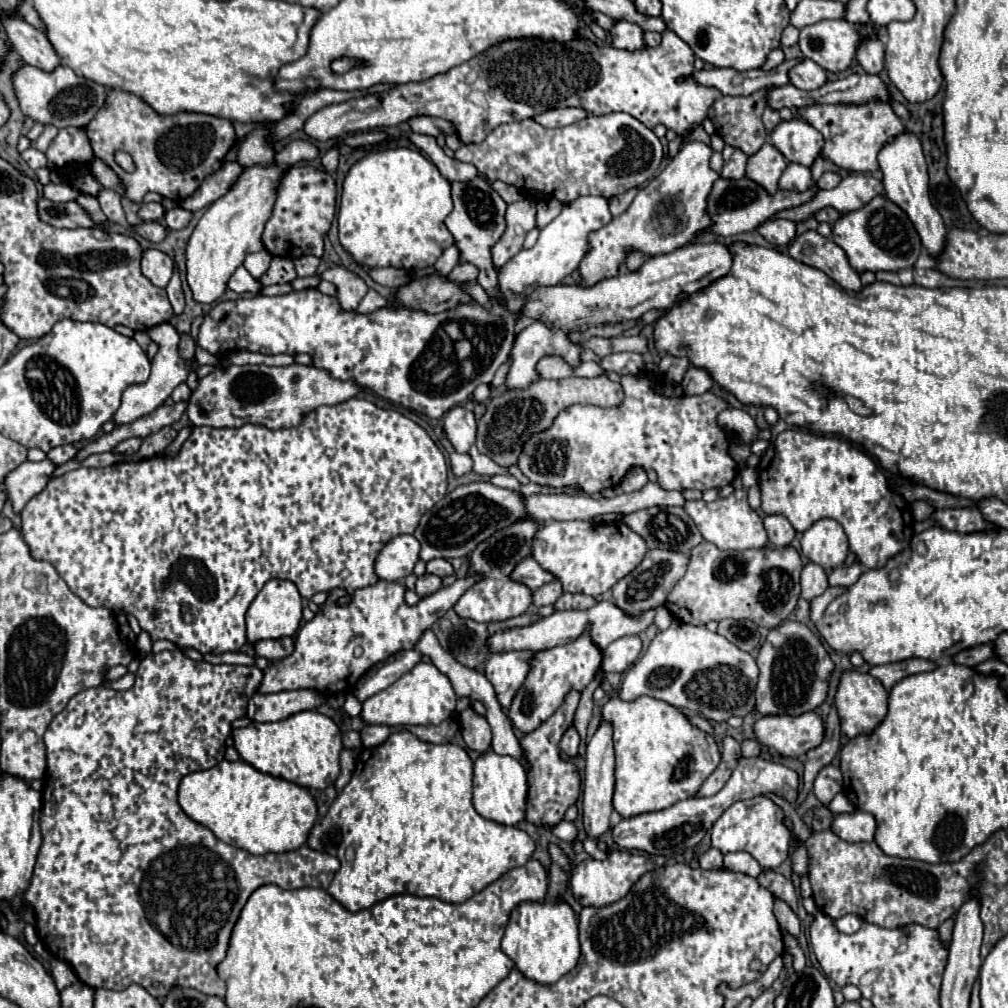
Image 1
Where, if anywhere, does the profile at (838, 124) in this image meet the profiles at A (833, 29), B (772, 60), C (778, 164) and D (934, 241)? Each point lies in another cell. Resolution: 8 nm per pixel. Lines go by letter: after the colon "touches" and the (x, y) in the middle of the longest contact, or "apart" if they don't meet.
A: apart
B: apart
C: apart
D: touches (882, 147)

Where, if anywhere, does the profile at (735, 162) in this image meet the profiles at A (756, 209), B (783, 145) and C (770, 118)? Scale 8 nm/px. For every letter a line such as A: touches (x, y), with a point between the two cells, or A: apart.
A: touches (732, 177)
B: apart
C: apart

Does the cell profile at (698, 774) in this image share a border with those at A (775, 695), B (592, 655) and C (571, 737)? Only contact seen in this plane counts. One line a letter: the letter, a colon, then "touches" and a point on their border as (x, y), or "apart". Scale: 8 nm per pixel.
A: apart
B: apart
C: apart

